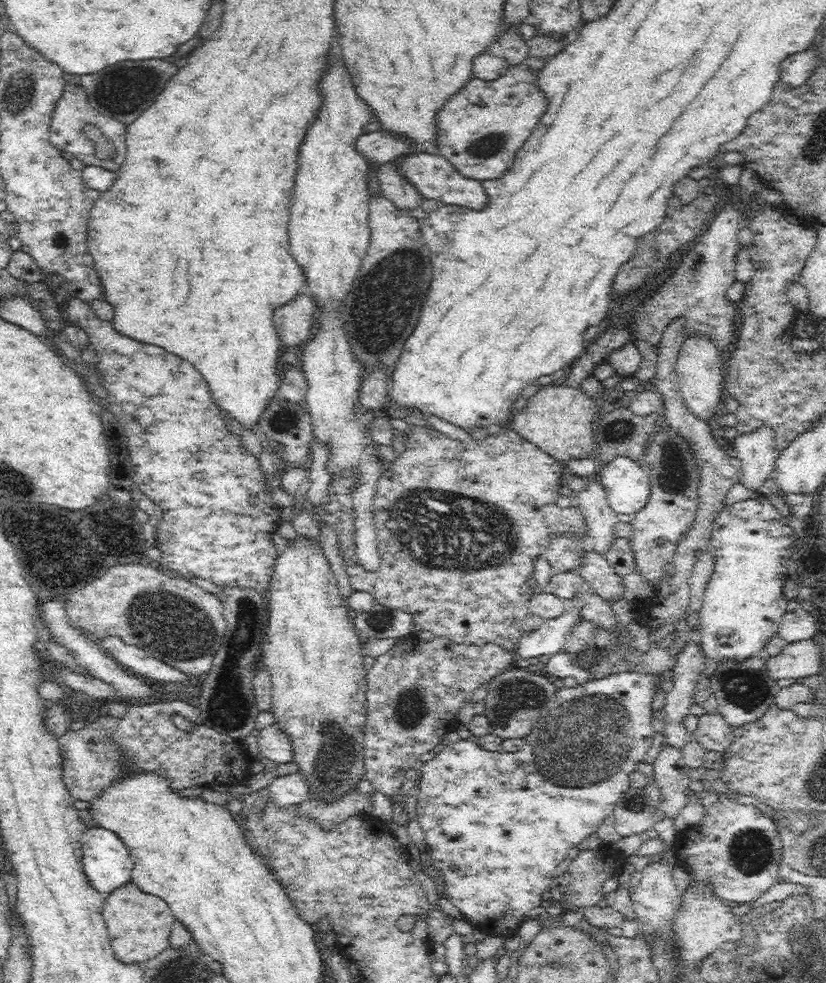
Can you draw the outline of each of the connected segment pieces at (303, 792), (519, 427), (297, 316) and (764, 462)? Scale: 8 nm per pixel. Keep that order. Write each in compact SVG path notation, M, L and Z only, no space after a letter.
M301 771L277 776L269 786L269 798L272 797L277 804L301 804L305 800L312 799L310 785Z
M547 385L512 415L507 426L530 446L538 447L538 450L564 465L569 460L584 460L588 458L586 454L595 454L592 427L599 414L595 402L584 390Z
M298 294L294 304L284 304L274 310L274 328L287 346L302 346L310 338L315 324L315 308L311 296Z
M765 422L739 433L730 443L730 448L741 461L742 483L748 489L756 491L767 478L774 475L779 451L776 449L775 430Z

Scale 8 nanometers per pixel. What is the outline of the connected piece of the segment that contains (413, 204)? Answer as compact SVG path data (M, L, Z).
M400 156L400 158L394 158L392 162L384 162L382 166L378 166L378 170L376 170L376 178L378 178L378 182L382 184L382 191L386 198L393 200L400 208L418 208L421 206L422 194L416 190L416 186L400 172L402 168L400 168L400 160L402 160L404 156Z

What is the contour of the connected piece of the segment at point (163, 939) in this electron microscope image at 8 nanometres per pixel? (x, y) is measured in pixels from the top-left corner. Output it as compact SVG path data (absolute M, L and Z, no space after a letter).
M131 881L106 894L103 916L109 928L109 941L115 955L123 961L149 961L168 949L168 939L176 924L170 907L162 898L140 891Z

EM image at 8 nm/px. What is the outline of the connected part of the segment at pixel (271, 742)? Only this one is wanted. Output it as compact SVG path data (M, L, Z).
M276 721L261 730L257 741L260 745L260 757L269 758L277 763L294 761L295 752L290 735L286 734Z

